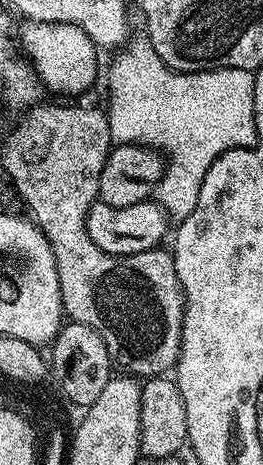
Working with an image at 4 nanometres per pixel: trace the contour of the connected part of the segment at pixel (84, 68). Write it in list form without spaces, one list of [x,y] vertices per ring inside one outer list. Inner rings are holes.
[[[28,22],[20,33],[20,46],[39,77],[41,85],[62,96],[78,96],[88,91],[98,72],[98,49],[80,27],[66,23]]]

